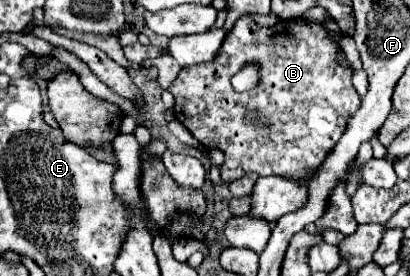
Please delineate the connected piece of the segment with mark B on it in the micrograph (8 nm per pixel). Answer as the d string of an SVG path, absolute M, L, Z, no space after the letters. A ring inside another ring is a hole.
M242 16L234 24L234 28L226 34L224 44L220 46L216 58L212 62L204 62L204 64L182 68L180 74L178 74L178 78L172 82L170 92L174 94L174 100L176 100L176 104L174 104L174 118L178 122L182 122L192 132L192 136L196 140L200 140L206 148L216 148L216 150L224 152L224 176L222 176L224 182L234 182L236 178L242 178L248 172L254 172L258 176L282 176L282 178L290 178L290 180L306 180L308 170L318 168L324 162L324 158L328 156L328 152L334 148L334 144L340 140L340 136L344 134L348 116L352 116L360 108L360 96L358 96L358 92L352 86L352 68L346 68L346 66L342 66L338 62L338 46L328 38L324 26L320 22L310 22L306 18L290 18L290 20L280 20L280 22L272 24L272 26L260 26L250 16ZM252 60L254 62L260 62L260 66L262 66L260 68L260 82L258 82L256 88L238 94L232 88L230 78L242 68L242 64L252 62Z

